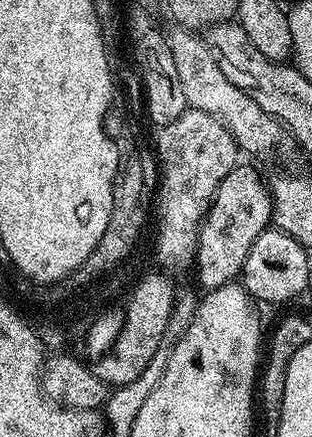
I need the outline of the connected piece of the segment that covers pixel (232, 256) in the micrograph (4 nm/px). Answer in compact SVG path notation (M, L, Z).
M238 164L223 180L217 189L217 195L209 203L209 210L205 213L205 220L201 223L199 240L197 241L197 282L205 286L206 291L220 286L228 286L240 275L243 264L247 260L247 252L251 252L251 244L259 240L263 231L270 229L273 220L273 195L267 182L261 179L261 174L253 166Z

